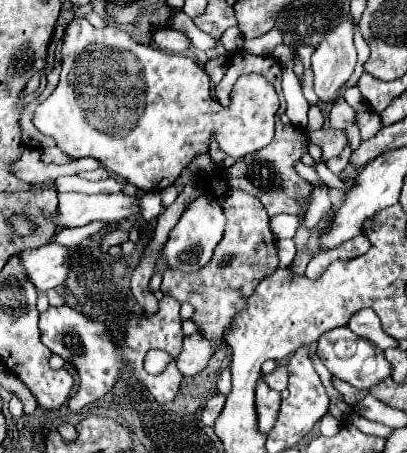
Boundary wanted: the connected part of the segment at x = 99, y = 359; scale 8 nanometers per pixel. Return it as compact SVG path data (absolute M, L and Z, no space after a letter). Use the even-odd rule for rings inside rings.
M164 295L158 303L158 311L154 315L144 315L144 313L132 313L128 315L126 321L126 337L122 343L116 343L108 331L108 325L92 319L84 313L78 313L76 309L70 309L66 305L62 307L50 307L40 315L40 331L42 331L42 343L56 355L60 355L64 361L72 363L78 371L80 383L78 383L78 393L68 401L70 411L78 413L84 405L108 395L112 387L118 383L122 369L130 367L136 381L142 381L146 389L154 395L154 399L162 405L168 403L176 397L182 381L182 373L176 367L176 357L182 351L182 319L180 319L180 301ZM150 349L162 349L172 356L172 361L168 363L166 371L160 375L150 375L144 371L144 357Z

